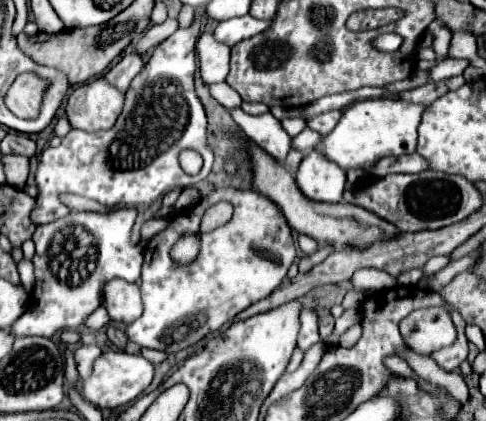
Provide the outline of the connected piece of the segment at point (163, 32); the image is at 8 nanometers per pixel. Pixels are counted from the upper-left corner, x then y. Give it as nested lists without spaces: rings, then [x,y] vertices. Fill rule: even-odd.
[[[167,18],[167,20],[165,20],[163,24],[159,24],[159,26],[151,26],[151,28],[145,32],[145,36],[143,36],[143,38],[137,42],[137,46],[135,46],[137,54],[145,56],[151,48],[155,48],[157,44],[161,44],[165,38],[169,38],[177,28],[179,28],[179,22],[173,20],[173,18]]]

